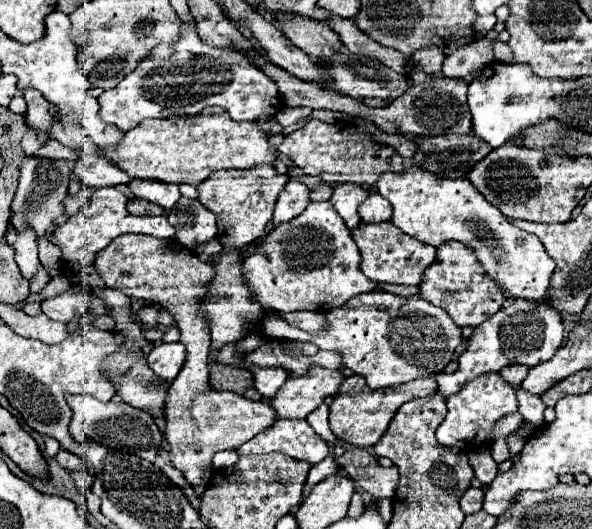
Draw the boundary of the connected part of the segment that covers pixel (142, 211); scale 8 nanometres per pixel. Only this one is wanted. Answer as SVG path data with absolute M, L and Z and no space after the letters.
M131 198L127 202L127 208L129 208L129 214L133 216L149 216L149 214L165 214L161 210L161 206L153 206L153 202L145 202L143 198Z

